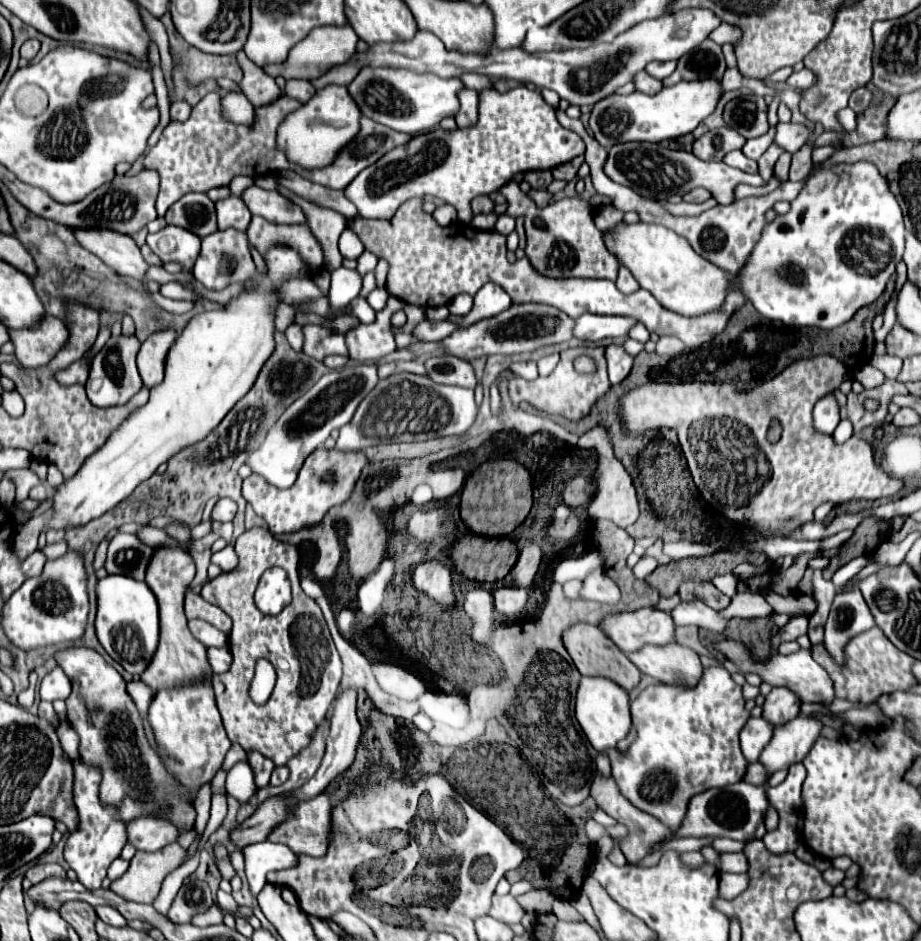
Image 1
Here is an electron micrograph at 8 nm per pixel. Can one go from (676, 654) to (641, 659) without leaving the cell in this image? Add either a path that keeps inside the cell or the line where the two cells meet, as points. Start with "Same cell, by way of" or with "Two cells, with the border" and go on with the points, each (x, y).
Same cell, by way of (659, 657)

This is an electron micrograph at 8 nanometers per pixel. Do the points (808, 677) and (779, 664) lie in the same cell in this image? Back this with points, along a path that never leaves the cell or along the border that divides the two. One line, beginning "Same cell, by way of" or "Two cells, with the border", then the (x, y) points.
Same cell, by way of (794, 670)

